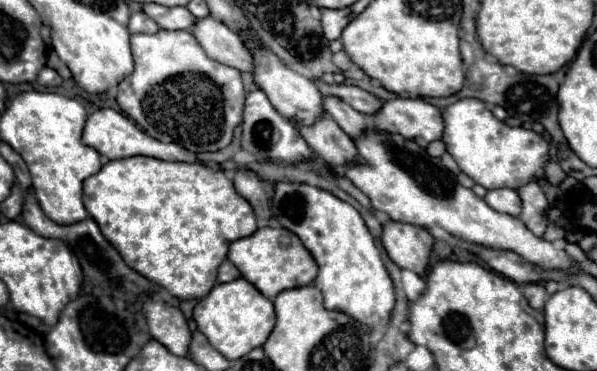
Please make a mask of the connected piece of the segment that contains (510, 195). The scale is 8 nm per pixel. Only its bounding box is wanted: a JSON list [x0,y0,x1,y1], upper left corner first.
[485,188,521,216]

